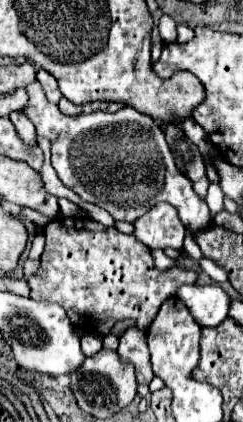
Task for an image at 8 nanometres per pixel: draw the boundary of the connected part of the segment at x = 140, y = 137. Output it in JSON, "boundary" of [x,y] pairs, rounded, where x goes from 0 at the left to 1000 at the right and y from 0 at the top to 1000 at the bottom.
{"boundary":[[[160,194],[119,199],[111,218],[119,218],[119,251],[95,261],[95,270],[111,270],[119,284],[144,294],[152,318],[202,327],[210,389],[218,389],[235,417],[251,422],[251,431],[276,445],[292,445],[309,460],[325,460],[325,469],[342,479],[391,483],[391,488],[440,498],[473,521],[506,521],[506,526],[539,526],[539,531],[564,517],[580,517],[597,502],[613,502],[638,483],[695,479],[720,493],[737,493],[737,517],[745,517],[753,536],[786,550],[794,564],[811,550],[877,536],[877,512],[860,502],[852,479],[794,455],[786,427],[770,427],[770,417],[753,417],[753,408],[720,393],[720,379],[679,336],[679,322],[671,322],[654,294],[621,275],[556,265],[556,256],[539,256],[539,251],[514,251],[465,270],[440,261],[399,261],[374,270],[267,275],[235,256],[235,246],[193,237],[177,204]]]}

